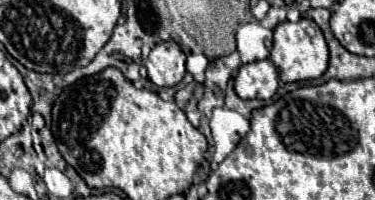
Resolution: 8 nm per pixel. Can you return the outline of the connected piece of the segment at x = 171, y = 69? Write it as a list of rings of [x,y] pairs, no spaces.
[[[174,40],[156,44],[148,60],[144,62],[148,78],[156,86],[176,86],[186,74],[184,64],[186,64],[186,54]]]

